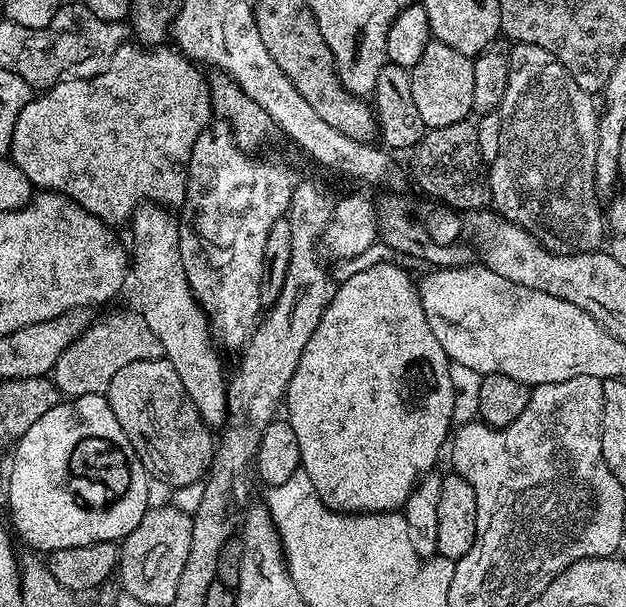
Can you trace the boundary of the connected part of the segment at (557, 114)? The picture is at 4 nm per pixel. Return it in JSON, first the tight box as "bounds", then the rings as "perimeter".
{"bounds":[488,43,606,256],"perimeter":[[[513,43],[511,47],[508,52],[510,82],[506,82],[506,94],[498,109],[500,125],[502,126],[502,143],[498,145],[498,158],[494,158],[488,173],[488,185],[492,191],[491,207],[510,222],[521,224],[535,240],[539,240],[543,248],[548,248],[551,252],[557,252],[563,256],[572,256],[575,252],[597,251],[603,245],[600,243],[603,240],[605,243],[606,240],[606,212],[594,190],[594,161],[598,155],[598,126],[600,125],[597,101],[595,104],[592,101],[595,100],[593,93],[582,90],[582,86],[578,86],[578,82],[574,82],[574,78],[570,78],[570,74],[562,66],[562,62],[558,62],[558,58],[554,58],[554,54],[542,50],[542,46]]]}

